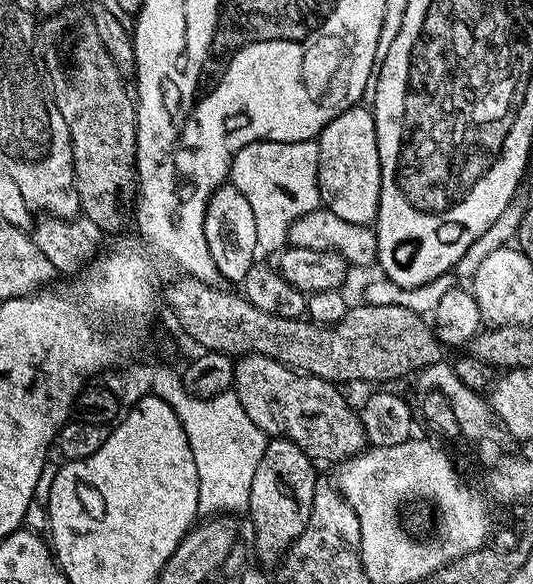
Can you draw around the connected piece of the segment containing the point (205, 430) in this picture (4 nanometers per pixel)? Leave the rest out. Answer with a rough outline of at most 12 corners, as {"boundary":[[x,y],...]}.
{"boundary":[[237,393],[174,406],[198,512],[245,511],[268,435]]}

